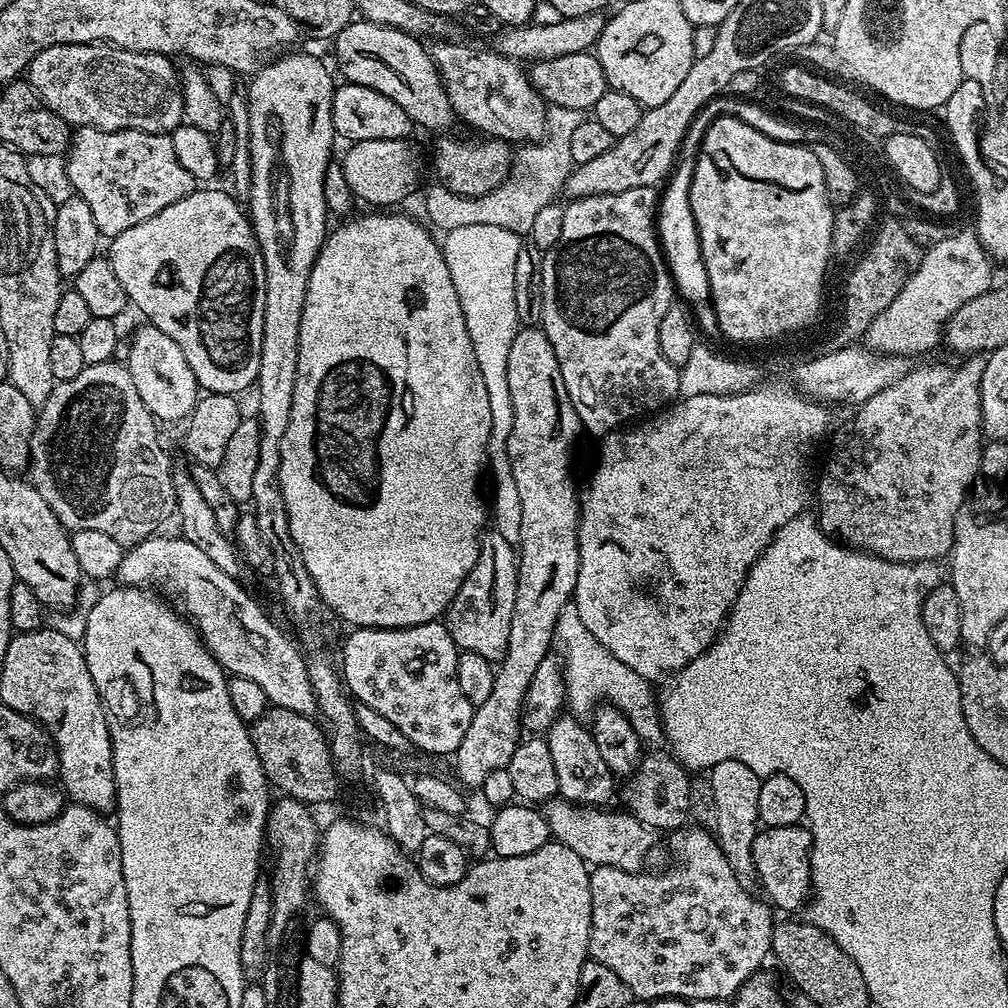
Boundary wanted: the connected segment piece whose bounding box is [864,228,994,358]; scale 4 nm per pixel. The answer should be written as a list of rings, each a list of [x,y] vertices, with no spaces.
[[[968,228],[958,232],[948,238],[944,238],[934,243],[929,249],[926,248],[921,255],[919,266],[908,276],[902,290],[899,291],[897,298],[871,322],[865,332],[865,339],[872,340],[880,348],[883,355],[899,355],[905,358],[912,358],[920,342],[926,344],[932,334],[939,335],[943,331],[944,324],[949,317],[957,312],[967,301],[972,298],[980,297],[982,293],[989,291],[993,287],[992,280],[993,261],[984,250],[973,229]]]

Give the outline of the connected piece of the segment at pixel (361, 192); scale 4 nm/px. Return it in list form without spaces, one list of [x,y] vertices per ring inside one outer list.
[[[400,139],[355,141],[341,163],[353,197],[376,206],[388,206],[412,195],[422,180],[422,160],[411,144],[411,141]]]

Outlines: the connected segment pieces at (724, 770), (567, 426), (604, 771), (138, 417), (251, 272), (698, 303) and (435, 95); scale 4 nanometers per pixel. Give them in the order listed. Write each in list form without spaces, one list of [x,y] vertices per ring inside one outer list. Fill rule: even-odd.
[[[733,759],[718,762],[718,765],[709,769],[708,776],[716,814],[717,826],[714,827],[714,834],[736,877],[744,888],[751,889],[758,880],[752,854],[754,838],[758,831],[758,801],[763,779],[750,767]]]
[[[524,326],[516,333],[513,344],[510,346],[510,359],[506,365],[506,382],[510,382],[510,402],[514,402],[514,426],[508,439],[508,453],[510,454],[510,470],[514,470],[514,483],[518,486],[518,502],[522,502],[522,534],[518,545],[518,563],[516,565],[516,597],[514,598],[514,614],[510,622],[510,638],[506,646],[506,654],[498,662],[494,687],[486,698],[486,702],[475,705],[470,726],[466,730],[466,735],[462,737],[462,742],[458,750],[454,753],[456,760],[456,776],[461,780],[459,783],[465,789],[479,789],[486,782],[486,776],[492,770],[507,768],[510,758],[514,754],[517,744],[522,739],[521,712],[523,710],[523,698],[530,686],[530,680],[534,676],[541,660],[550,653],[549,646],[552,642],[552,635],[556,632],[556,623],[560,620],[560,615],[564,612],[564,607],[569,607],[570,597],[576,590],[576,578],[578,576],[578,526],[580,525],[580,501],[578,499],[578,484],[572,477],[572,467],[576,464],[576,451],[580,448],[580,439],[585,439],[584,424],[578,418],[578,410],[574,410],[574,402],[570,402],[570,394],[566,394],[566,382],[562,382],[562,370],[558,370],[558,358],[554,358],[554,346],[550,346],[550,338],[546,338],[543,327]]]
[[[560,714],[546,731],[554,774],[558,774],[558,793],[563,799],[581,806],[607,805],[607,800],[612,796],[614,777],[606,762],[602,762],[602,754],[596,745],[597,737],[593,733],[591,736],[575,715],[567,715]]]
[[[107,360],[85,364],[78,378],[53,383],[50,398],[39,409],[32,435],[30,482],[65,528],[72,532],[98,530],[114,538],[124,550],[130,549],[157,535],[160,523],[174,512],[172,472],[156,427],[156,417],[142,402],[142,394],[138,394],[138,386],[123,363]]]
[[[216,186],[197,187],[190,194],[186,194],[186,198],[178,198],[174,206],[158,210],[154,218],[146,218],[146,222],[138,222],[138,226],[130,226],[130,230],[122,230],[122,234],[111,237],[112,249],[106,252],[106,259],[112,263],[114,274],[118,274],[118,282],[122,282],[122,290],[126,290],[131,307],[133,309],[136,307],[144,315],[143,319],[147,323],[162,330],[162,334],[174,338],[174,342],[178,342],[178,350],[186,354],[186,362],[190,362],[190,370],[194,370],[197,385],[208,394],[214,392],[240,394],[243,388],[251,389],[255,385],[258,378],[258,362],[262,362],[262,322],[266,314],[266,266],[256,236],[252,233],[249,213],[242,207],[241,201],[231,191],[223,192],[220,188],[212,187]]]
[[[721,94],[715,98],[714,103],[708,103],[698,110],[693,121],[690,122],[689,128],[686,130],[684,140],[680,143],[678,159],[674,164],[674,171],[671,173],[670,179],[667,181],[668,189],[662,192],[658,200],[658,239],[667,263],[672,282],[677,293],[680,292],[685,301],[694,309],[696,322],[701,333],[704,332],[708,336],[721,335],[720,327],[716,321],[716,311],[712,305],[712,291],[708,285],[708,275],[706,274],[706,266],[702,258],[702,250],[700,249],[700,239],[698,238],[698,230],[694,222],[694,214],[690,210],[690,198],[688,191],[690,190],[690,182],[694,174],[694,166],[696,165],[696,155],[700,153],[700,144],[704,140],[706,130],[722,115],[721,110],[726,110],[729,104],[733,104],[737,97],[731,94]]]
[[[363,18],[353,19],[336,37],[336,64],[343,79],[349,84],[370,86],[386,98],[394,98],[412,119],[413,125],[429,128],[435,134],[443,133],[454,121],[452,103],[440,80],[440,72],[432,61],[432,53],[410,33],[375,24]]]

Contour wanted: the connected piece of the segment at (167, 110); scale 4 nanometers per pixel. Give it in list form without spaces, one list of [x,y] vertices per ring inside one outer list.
[[[107,42],[99,44],[59,44],[42,50],[35,58],[28,63],[26,79],[32,89],[40,97],[40,101],[47,106],[58,118],[62,118],[70,126],[87,126],[89,128],[101,128],[107,132],[118,130],[142,130],[143,132],[163,132],[170,134],[176,127],[184,123],[184,103],[182,102],[182,90],[180,89],[180,77],[178,68],[175,68],[173,61],[160,52],[131,52],[125,48],[119,48]]]

